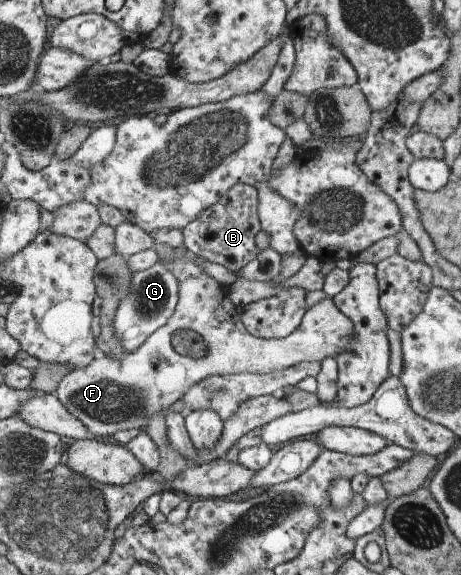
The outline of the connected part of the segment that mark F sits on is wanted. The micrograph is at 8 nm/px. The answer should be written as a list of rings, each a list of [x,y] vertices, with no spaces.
[[[184,246],[179,247],[178,249],[174,249],[174,253],[177,254],[173,256],[170,260],[166,260],[165,258],[159,258],[158,264],[162,264],[166,266],[166,269],[172,271],[172,273],[177,277],[178,280],[178,305],[177,311],[174,312],[174,315],[170,317],[170,321],[165,324],[163,327],[159,328],[157,332],[154,333],[153,336],[149,337],[145,344],[141,347],[137,348],[133,352],[125,352],[120,356],[111,356],[106,355],[103,358],[96,359],[95,361],[90,361],[86,366],[75,367],[71,370],[63,379],[59,382],[57,389],[53,392],[59,398],[59,401],[62,402],[64,406],[76,417],[79,418],[79,421],[82,421],[87,429],[90,429],[97,437],[97,439],[106,439],[111,440],[112,437],[117,432],[129,431],[129,430],[140,430],[143,431],[147,424],[150,423],[151,417],[155,416],[159,411],[166,410],[168,407],[171,407],[175,401],[179,401],[183,396],[186,395],[187,390],[196,383],[199,383],[202,379],[209,377],[210,375],[231,375],[231,374],[244,374],[244,373],[252,373],[252,374],[270,374],[275,372],[282,372],[284,369],[291,368],[294,365],[301,364],[302,362],[320,362],[323,358],[331,356],[335,358],[340,355],[342,351],[345,351],[350,344],[350,339],[354,336],[354,324],[338,308],[336,303],[327,296],[320,295],[317,302],[307,308],[305,314],[303,314],[301,323],[299,327],[284,338],[271,338],[270,340],[266,340],[265,338],[256,338],[254,335],[251,335],[247,329],[245,329],[245,325],[241,323],[241,317],[235,313],[229,313],[229,311],[225,311],[225,299],[227,299],[227,295],[223,293],[223,289],[221,289],[221,285],[217,283],[217,279],[211,277],[192,257],[193,254],[190,251],[187,251]]]

